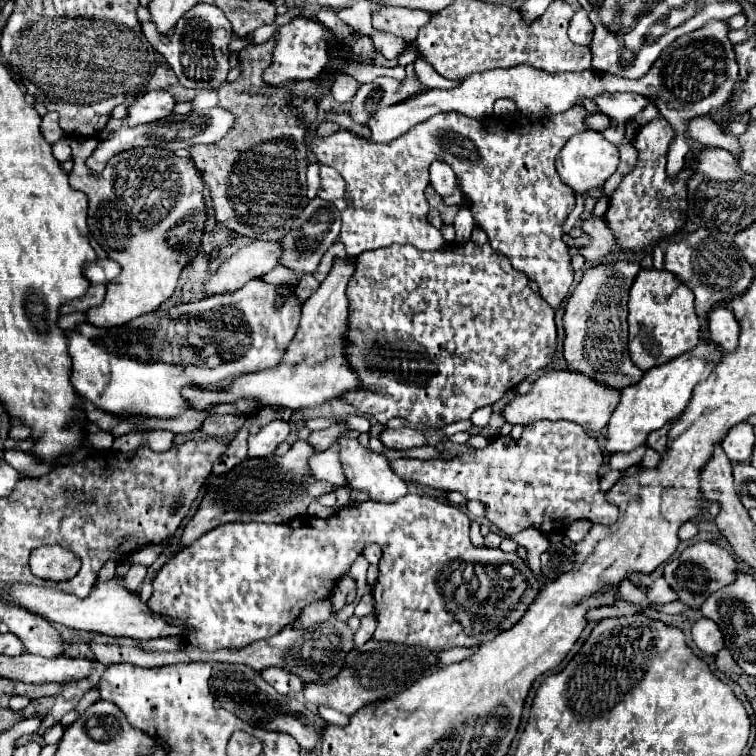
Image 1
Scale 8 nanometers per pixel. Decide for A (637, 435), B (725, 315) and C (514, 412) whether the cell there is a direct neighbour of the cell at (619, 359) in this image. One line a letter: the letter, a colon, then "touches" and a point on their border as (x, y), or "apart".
A: touches (633, 384)
B: apart
C: touches (592, 379)

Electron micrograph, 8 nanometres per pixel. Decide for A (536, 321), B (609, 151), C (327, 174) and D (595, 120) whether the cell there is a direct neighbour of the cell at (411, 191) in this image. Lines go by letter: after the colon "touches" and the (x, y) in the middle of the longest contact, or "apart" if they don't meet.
A: touches (404, 244)
B: touches (556, 157)
C: touches (338, 174)
D: touches (585, 122)

